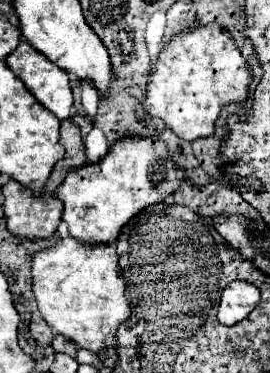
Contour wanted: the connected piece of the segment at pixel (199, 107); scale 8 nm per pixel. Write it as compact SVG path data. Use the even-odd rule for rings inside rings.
M199 25L179 31L169 45L159 53L153 69L147 73L147 89L145 89L145 111L151 117L159 117L165 125L181 139L195 141L199 137L209 137L215 131L215 121L223 105L231 101L245 101L249 85L253 81L251 67L243 59L241 51L235 45L235 39L229 31L223 31L219 25Z

